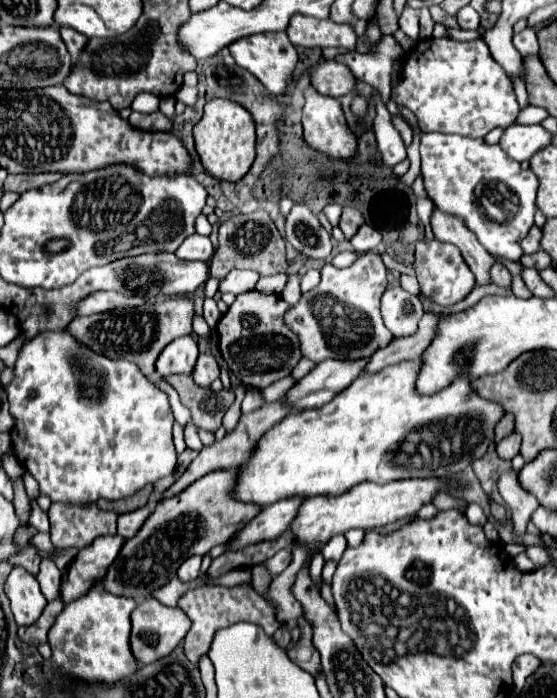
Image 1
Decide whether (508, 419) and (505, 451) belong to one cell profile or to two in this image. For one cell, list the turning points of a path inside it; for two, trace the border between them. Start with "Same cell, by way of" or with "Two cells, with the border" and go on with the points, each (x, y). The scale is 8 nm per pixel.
Two cells, with the border (495, 445), (501, 442), (503, 438), (506, 438), (515, 431)

